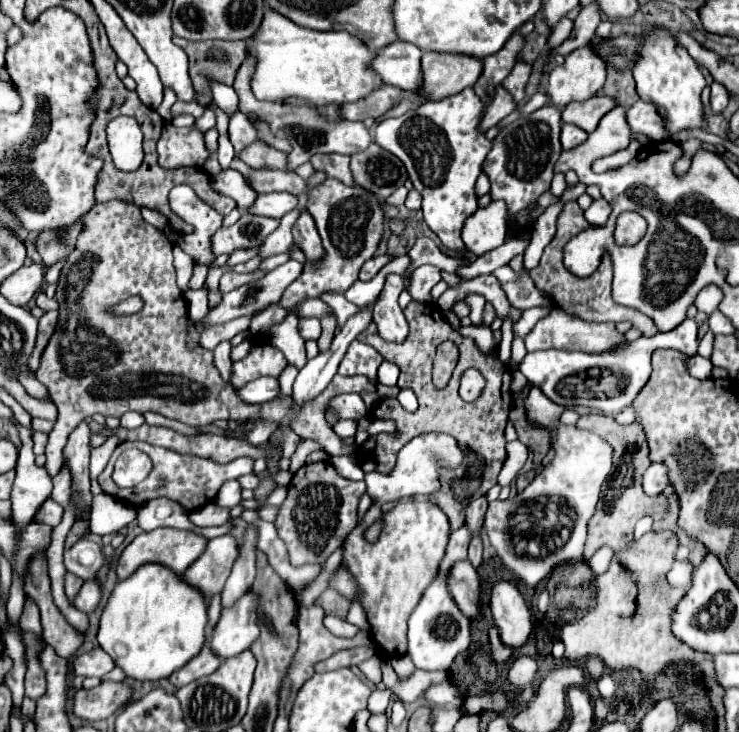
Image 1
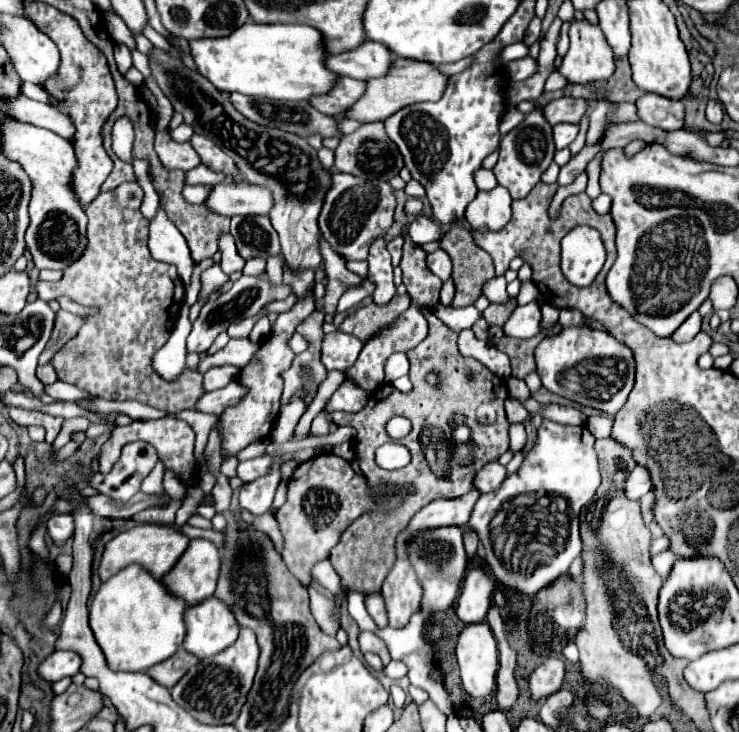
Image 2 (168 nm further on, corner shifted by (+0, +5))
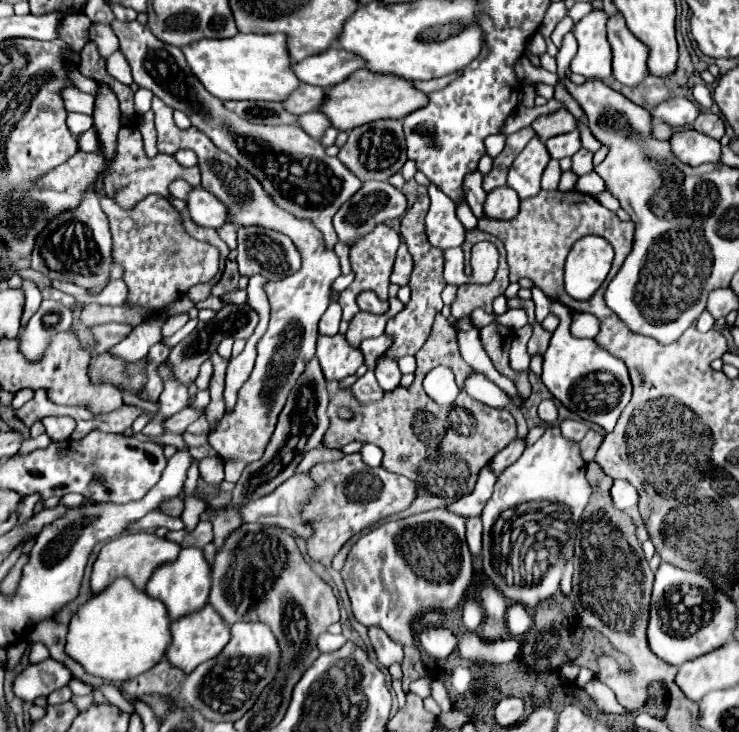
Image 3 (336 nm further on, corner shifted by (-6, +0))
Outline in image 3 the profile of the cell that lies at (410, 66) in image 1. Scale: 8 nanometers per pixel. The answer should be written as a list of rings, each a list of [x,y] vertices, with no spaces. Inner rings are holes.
[[[330,47],[320,55],[312,55],[296,63],[294,71],[302,83],[332,87],[362,67],[364,67],[364,61],[360,61],[360,57],[356,57],[354,53],[344,53],[342,49]]]

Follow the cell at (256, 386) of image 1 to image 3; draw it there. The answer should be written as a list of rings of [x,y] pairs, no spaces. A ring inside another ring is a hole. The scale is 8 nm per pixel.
[[[186,407],[186,409],[182,409],[180,413],[176,413],[176,415],[172,415],[170,419],[166,419],[166,421],[164,421],[164,429],[166,429],[166,431],[172,431],[172,433],[182,433],[182,431],[186,431],[186,427],[188,427],[190,423],[194,423],[196,419],[200,419],[202,413],[204,413],[204,409]]]

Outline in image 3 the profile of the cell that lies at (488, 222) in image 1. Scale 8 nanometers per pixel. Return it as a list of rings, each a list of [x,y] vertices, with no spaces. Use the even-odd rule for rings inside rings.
[[[498,187],[488,193],[486,203],[484,203],[484,213],[488,219],[498,219],[498,221],[508,221],[514,219],[520,207],[518,195],[510,187]]]

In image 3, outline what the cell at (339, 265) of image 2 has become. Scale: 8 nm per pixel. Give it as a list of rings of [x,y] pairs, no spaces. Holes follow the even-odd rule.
[[[364,291],[364,293],[360,293],[360,297],[358,297],[356,301],[358,301],[360,311],[384,313],[384,311],[388,309],[388,303],[386,303],[386,301],[380,301],[380,299],[376,297],[376,293],[372,293],[372,291]]]

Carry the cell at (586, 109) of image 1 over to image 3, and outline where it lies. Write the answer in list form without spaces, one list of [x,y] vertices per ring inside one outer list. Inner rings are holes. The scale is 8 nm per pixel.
[[[558,109],[550,115],[544,115],[544,117],[538,117],[534,123],[532,123],[534,131],[538,133],[538,137],[542,141],[554,137],[554,135],[560,135],[560,133],[570,133],[576,129],[576,119],[574,115],[568,111],[568,109]]]

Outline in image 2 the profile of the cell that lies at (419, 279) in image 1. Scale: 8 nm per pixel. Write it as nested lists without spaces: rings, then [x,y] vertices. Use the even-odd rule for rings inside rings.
[[[438,248],[438,250],[430,252],[426,262],[428,262],[428,268],[430,268],[442,282],[452,276],[452,260],[450,260],[450,256],[448,256],[446,250]]]

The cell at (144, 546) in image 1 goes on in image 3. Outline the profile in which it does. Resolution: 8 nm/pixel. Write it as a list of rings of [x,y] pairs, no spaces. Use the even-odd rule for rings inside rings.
[[[126,533],[118,539],[112,539],[108,541],[102,551],[100,551],[100,557],[96,559],[94,563],[94,569],[92,569],[92,579],[90,579],[90,585],[92,585],[92,591],[94,593],[100,593],[104,591],[116,577],[128,577],[134,581],[134,585],[138,589],[144,589],[148,579],[152,577],[152,573],[168,563],[168,561],[174,561],[178,557],[178,553],[182,551],[182,547],[166,537],[158,537],[156,533]]]

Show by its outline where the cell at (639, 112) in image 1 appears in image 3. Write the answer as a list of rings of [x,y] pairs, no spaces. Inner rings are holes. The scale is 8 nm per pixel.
[[[682,97],[682,99],[670,99],[670,101],[664,101],[664,103],[656,105],[656,109],[652,111],[652,117],[662,119],[670,127],[678,127],[678,125],[694,123],[698,113],[700,111],[698,111],[696,103]]]

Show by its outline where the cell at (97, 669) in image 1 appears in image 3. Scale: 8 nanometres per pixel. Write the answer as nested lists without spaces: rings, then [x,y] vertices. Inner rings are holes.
[[[50,657],[42,663],[36,663],[36,665],[30,665],[28,669],[24,669],[16,681],[14,681],[14,693],[24,699],[24,701],[34,701],[38,697],[48,697],[52,691],[68,685],[72,681],[72,671],[66,667],[66,665],[60,665],[60,661],[52,661]]]

